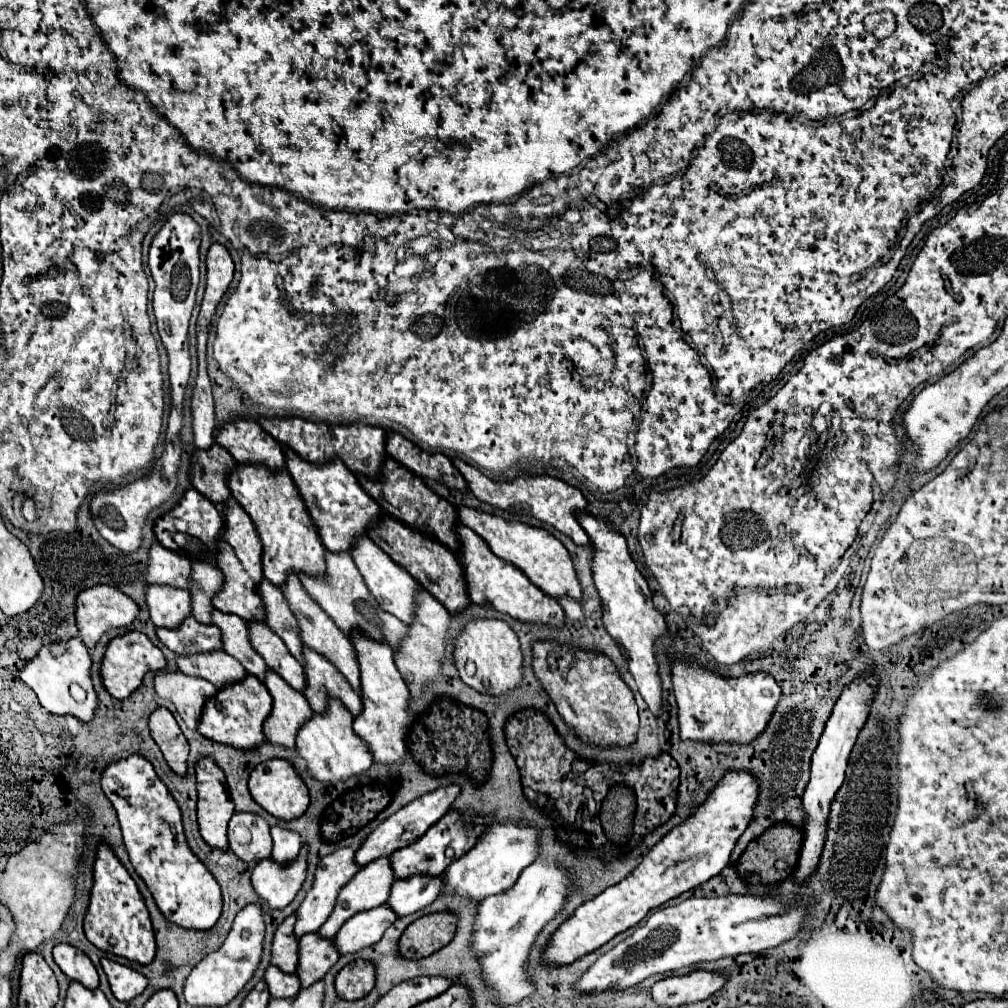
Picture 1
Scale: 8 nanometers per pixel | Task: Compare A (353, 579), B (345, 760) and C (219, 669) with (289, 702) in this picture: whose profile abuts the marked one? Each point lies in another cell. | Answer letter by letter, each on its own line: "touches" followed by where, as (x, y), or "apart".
A: apart
B: touches (299, 729)
C: apart

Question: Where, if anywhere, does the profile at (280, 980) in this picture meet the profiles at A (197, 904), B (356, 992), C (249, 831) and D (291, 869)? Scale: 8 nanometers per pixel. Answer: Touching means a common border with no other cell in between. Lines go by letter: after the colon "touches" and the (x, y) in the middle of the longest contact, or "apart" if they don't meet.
A: apart
B: apart
C: apart
D: apart

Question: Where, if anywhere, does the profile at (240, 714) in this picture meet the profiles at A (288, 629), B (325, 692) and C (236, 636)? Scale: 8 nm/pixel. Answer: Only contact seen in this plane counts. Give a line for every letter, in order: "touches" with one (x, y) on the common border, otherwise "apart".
A: apart
B: apart
C: touches (255, 676)

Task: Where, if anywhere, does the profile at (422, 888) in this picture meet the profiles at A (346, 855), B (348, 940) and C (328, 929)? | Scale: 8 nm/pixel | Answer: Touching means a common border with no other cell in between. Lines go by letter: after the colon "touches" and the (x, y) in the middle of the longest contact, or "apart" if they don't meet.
A: apart
B: touches (392, 909)
C: touches (390, 890)

